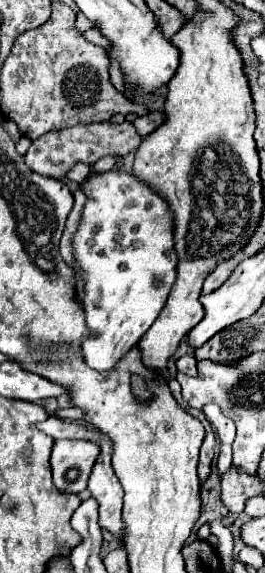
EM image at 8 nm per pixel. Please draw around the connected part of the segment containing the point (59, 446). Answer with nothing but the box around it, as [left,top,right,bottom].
[51,439,101,493]

